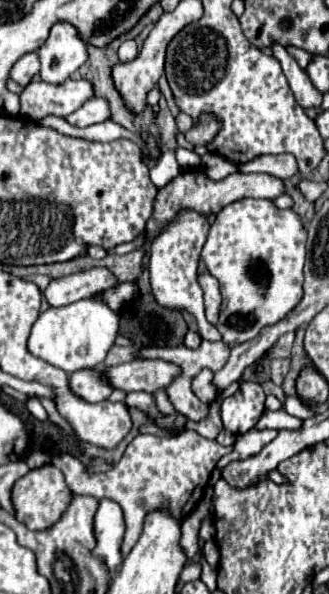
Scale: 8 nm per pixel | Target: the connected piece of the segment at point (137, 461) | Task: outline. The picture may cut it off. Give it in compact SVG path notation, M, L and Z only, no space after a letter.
M185 431L177 437L157 437L157 435L137 435L121 461L105 471L105 473L85 473L85 465L73 457L73 455L55 455L51 463L55 463L69 485L73 493L89 495L89 497L107 497L121 505L127 531L121 545L121 553L129 553L133 545L137 543L137 537L141 537L141 525L145 523L147 513L153 509L167 509L177 517L177 521L183 521L195 507L203 493L203 489L209 483L209 477L217 465L217 461L227 455L233 447L223 447L215 439L205 439L195 431Z

